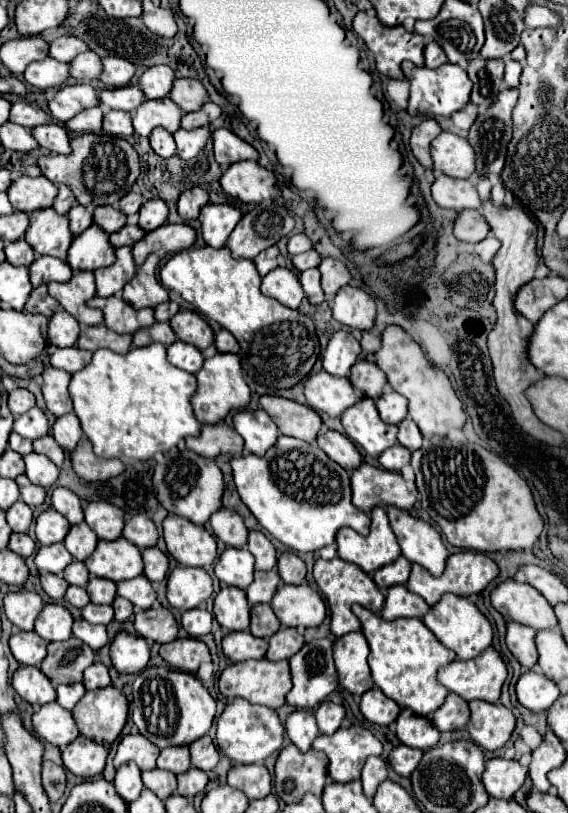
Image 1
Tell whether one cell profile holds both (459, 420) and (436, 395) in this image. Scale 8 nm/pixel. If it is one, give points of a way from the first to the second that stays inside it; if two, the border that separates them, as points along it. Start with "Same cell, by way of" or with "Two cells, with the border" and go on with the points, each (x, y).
Same cell, by way of (444, 411)

